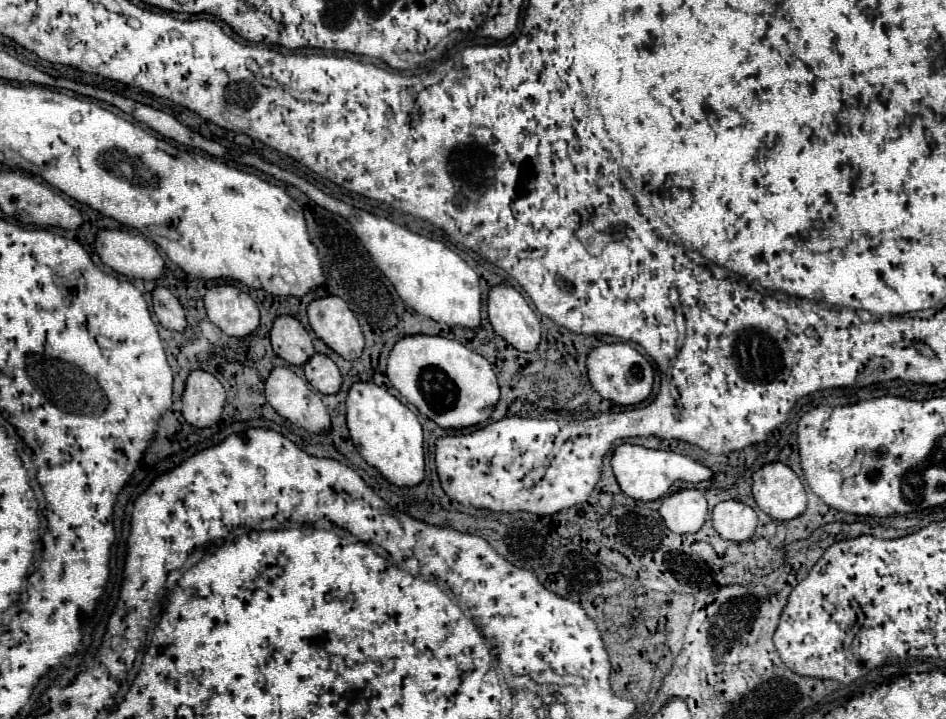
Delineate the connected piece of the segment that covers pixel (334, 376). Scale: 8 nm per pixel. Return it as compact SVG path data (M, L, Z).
M316 352L314 356L308 358L304 364L304 374L308 382L322 394L336 394L342 384L342 376L338 366L326 356Z

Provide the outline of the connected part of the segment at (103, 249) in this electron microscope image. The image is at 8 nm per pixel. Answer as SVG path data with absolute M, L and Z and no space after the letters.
M102 228L94 242L100 260L118 274L142 280L156 280L164 274L164 260L158 250L140 234Z

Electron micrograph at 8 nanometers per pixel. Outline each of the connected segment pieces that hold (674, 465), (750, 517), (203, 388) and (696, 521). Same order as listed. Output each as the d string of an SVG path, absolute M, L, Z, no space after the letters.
M628 442L614 448L610 464L612 464L614 476L616 476L622 492L636 500L656 500L656 498L664 496L676 480L702 482L702 480L710 480L714 476L712 470L708 470L700 462L694 462L692 458L682 456L678 452L650 450L650 448L644 448L638 444L628 444Z
M740 500L718 502L712 510L712 522L716 532L732 542L748 540L756 530L756 512Z
M192 370L184 384L182 416L188 424L198 428L212 426L222 412L226 390L220 380L204 370Z
M680 488L672 492L668 498L664 498L660 514L666 526L676 534L698 532L706 520L708 504L700 490Z

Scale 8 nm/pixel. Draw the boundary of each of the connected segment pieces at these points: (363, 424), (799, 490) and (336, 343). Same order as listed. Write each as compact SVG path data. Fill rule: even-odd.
M356 382L350 386L348 390L348 398L346 398L346 422L348 422L348 430L350 430L350 438L352 442L358 446L358 452L362 454L362 458L372 464L374 468L380 470L380 474L396 484L396 486L416 486L422 482L424 478L424 436L422 436L422 426L416 418L416 414L404 406L396 396L392 396L386 388L376 386L374 382Z
M768 462L752 474L756 504L776 520L796 518L806 510L806 492L800 478L784 462Z
M340 296L312 300L308 304L308 320L316 336L342 358L354 360L362 354L364 338L360 324Z

